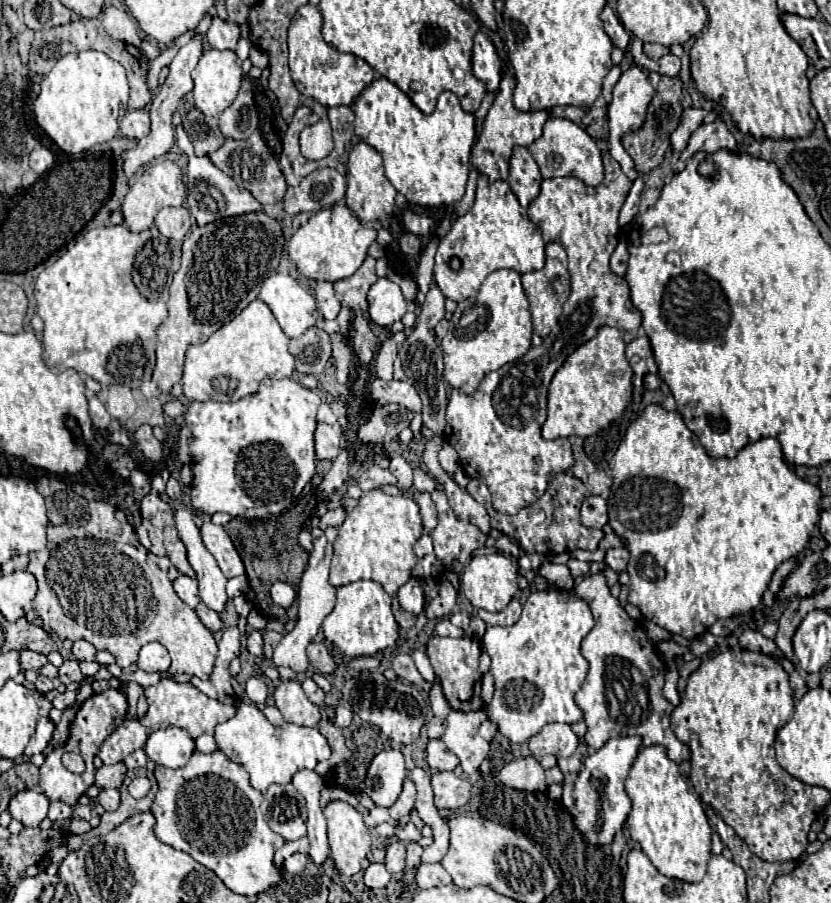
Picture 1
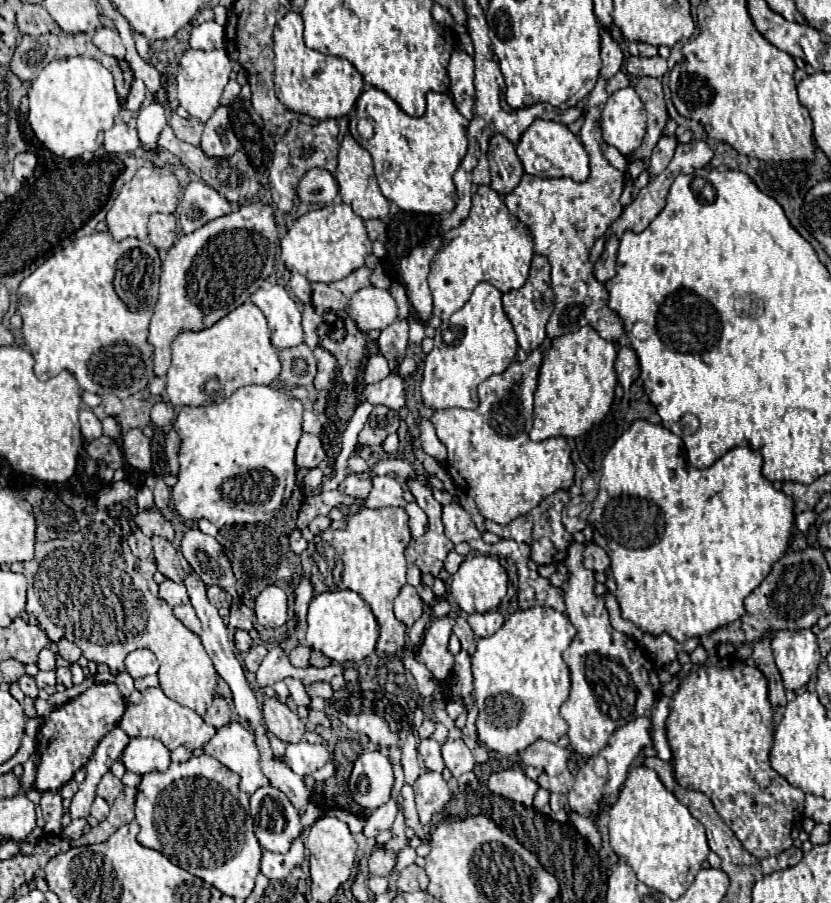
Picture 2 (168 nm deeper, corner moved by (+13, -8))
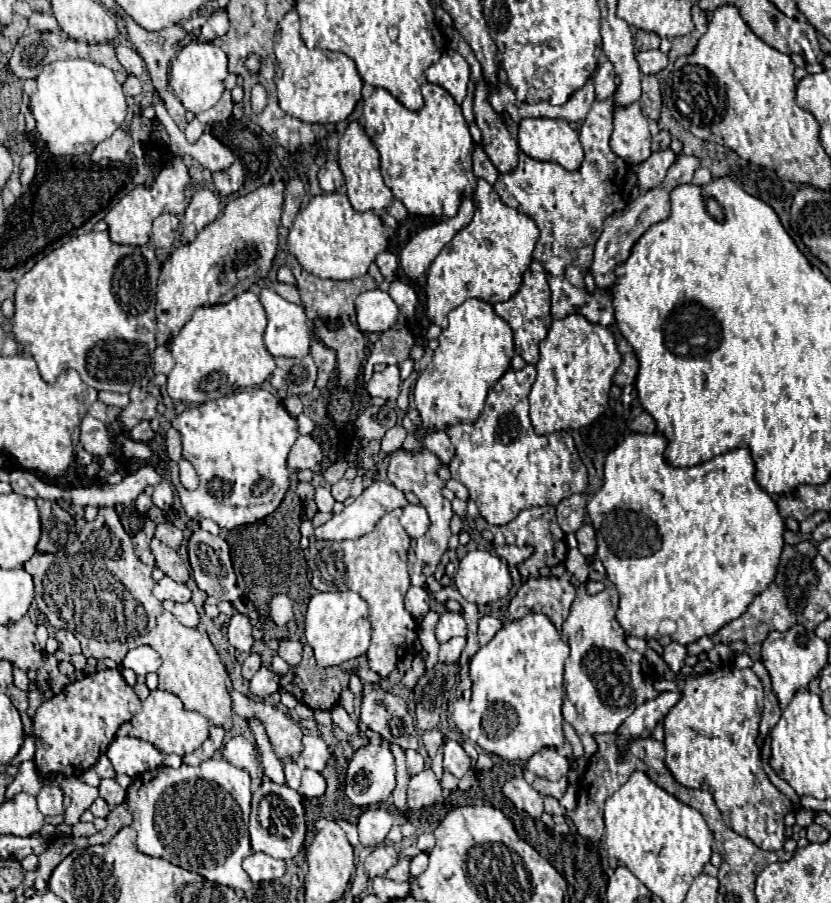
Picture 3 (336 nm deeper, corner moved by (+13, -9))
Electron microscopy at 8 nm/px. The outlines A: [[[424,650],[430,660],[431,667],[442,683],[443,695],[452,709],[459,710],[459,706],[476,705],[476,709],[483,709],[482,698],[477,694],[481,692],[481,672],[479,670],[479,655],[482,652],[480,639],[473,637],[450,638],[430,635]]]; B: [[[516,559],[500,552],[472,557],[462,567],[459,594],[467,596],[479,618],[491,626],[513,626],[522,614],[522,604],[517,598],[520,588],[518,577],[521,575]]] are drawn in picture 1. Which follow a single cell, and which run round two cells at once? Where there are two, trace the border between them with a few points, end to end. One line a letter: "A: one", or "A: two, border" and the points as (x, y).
A: one
B: two, border (516, 598), (514, 597), (499, 611), (491, 612), (482, 608), (475, 610)

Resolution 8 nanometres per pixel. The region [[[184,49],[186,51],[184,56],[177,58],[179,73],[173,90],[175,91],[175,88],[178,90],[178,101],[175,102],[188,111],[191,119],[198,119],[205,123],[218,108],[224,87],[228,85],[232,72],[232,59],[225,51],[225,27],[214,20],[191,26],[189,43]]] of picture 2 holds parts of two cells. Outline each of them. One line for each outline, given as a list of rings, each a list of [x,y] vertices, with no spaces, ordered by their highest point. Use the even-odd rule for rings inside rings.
[[[214,20],[191,26],[187,47],[204,51],[225,49],[225,27]]]
[[[184,48],[184,56],[178,57],[179,73],[173,86],[178,90],[178,101],[176,104],[188,111],[191,119],[198,119],[200,122],[208,122],[216,108],[219,106],[224,87],[228,85],[229,76],[232,72],[231,58],[225,49],[217,50],[195,50]]]

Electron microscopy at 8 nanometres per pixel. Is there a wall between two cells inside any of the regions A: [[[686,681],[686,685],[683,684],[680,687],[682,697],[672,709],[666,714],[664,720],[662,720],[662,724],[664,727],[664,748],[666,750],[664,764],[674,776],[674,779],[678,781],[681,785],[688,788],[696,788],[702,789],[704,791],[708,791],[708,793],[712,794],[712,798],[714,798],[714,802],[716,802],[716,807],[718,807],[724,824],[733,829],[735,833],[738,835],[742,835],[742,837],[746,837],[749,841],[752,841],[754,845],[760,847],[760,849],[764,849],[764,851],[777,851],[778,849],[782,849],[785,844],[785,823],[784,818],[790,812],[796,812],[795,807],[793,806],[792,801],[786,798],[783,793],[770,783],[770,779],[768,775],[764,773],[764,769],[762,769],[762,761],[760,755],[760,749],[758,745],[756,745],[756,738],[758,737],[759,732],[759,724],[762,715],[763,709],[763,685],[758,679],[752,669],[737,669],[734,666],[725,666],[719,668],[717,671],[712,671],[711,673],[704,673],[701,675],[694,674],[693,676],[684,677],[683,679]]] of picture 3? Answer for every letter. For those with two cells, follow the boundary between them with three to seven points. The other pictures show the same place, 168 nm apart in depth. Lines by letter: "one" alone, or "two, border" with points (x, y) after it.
A: one

